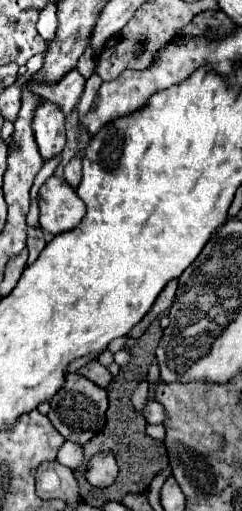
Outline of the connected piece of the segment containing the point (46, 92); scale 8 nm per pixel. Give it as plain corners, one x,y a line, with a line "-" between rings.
68,71
68,75
64,75
64,79
60,79
60,83
32,83
32,79
26,79
24,87
32,87
32,91
36,91
36,95
40,95
42,99
54,101
56,105
62,107
64,115
70,115
72,109
76,107
78,99
84,93
84,83
86,79
76,71

